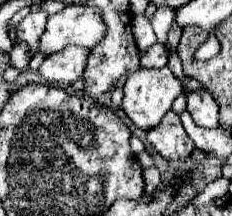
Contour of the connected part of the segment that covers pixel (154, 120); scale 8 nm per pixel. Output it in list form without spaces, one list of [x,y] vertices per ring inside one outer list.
[[[168,67],[162,69],[138,69],[132,75],[128,75],[124,83],[124,101],[122,109],[132,119],[132,123],[140,129],[152,129],[160,123],[160,119],[170,111],[174,99],[182,93],[182,83]]]

